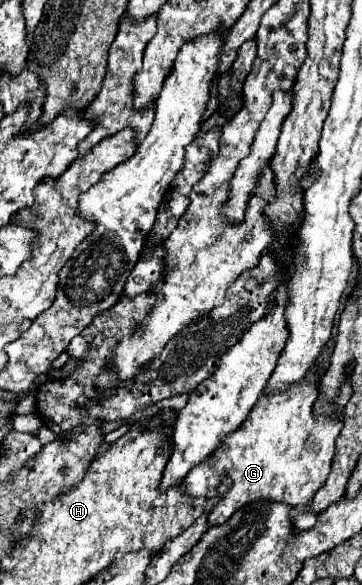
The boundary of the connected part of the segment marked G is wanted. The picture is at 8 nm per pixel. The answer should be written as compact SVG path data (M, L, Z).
M311 369L309 375L301 383L293 385L289 391L285 391L281 395L261 397L261 401L255 403L249 417L243 421L241 429L227 435L223 445L207 461L203 461L203 465L197 465L183 479L181 485L183 485L187 495L205 497L205 499L217 497L217 485L225 477L229 477L233 481L231 489L221 497L221 501L209 513L209 517L207 517L209 527L225 523L233 513L237 513L243 505L247 505L251 501L269 499L269 501L285 503L285 505L291 505L291 507L305 507L313 501L315 489L319 489L323 485L323 481L327 479L327 475L329 475L331 461L333 461L335 439L337 439L337 435L343 427L343 423L337 421L337 419L331 419L331 417L325 417L325 415L313 417L313 403L317 399L317 385L315 383L317 383L317 377L313 375L313 369Z

